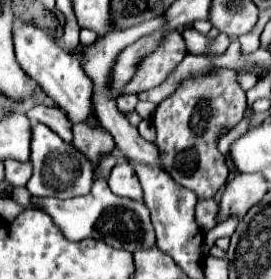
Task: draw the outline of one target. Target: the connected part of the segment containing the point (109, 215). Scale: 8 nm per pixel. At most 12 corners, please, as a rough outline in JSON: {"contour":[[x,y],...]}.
{"contour":[[99,176],[87,196],[33,196],[71,242],[155,244],[145,204]]}

